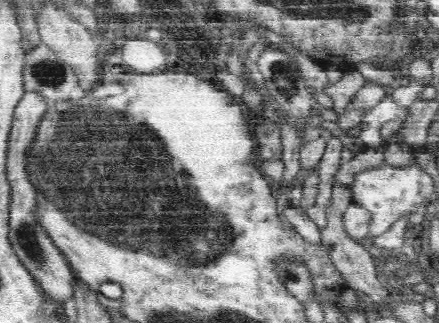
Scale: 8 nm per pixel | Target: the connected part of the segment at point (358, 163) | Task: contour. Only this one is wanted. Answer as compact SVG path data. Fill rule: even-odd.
M383 142L378 147L364 148L359 153L353 155L351 158L345 159L339 170L333 176L333 181L341 183L341 185L352 184L355 175L363 171L372 171L379 169L386 165L385 149L390 142Z

